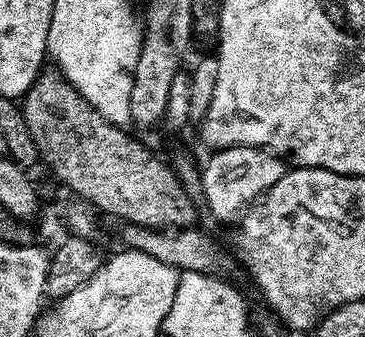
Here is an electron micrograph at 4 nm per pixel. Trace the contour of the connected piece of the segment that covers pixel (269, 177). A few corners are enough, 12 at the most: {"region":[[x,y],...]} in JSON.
{"region":[[235,145],[203,166],[204,201],[231,222],[286,172],[275,153]]}

